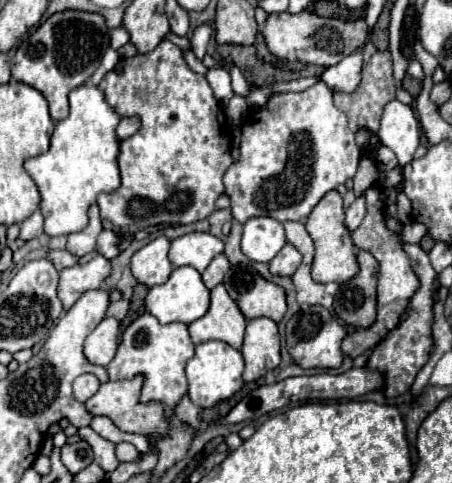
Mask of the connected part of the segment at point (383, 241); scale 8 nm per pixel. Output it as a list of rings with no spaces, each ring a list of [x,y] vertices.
[[[373,185],[365,191],[365,199],[367,199],[367,215],[363,219],[363,223],[351,233],[353,243],[359,249],[369,251],[377,261],[379,261],[379,285],[377,285],[377,321],[369,327],[369,329],[359,329],[357,333],[347,335],[347,339],[343,341],[343,353],[349,357],[357,357],[361,353],[365,353],[369,347],[373,347],[375,343],[379,343],[391,329],[397,327],[397,323],[401,321],[409,299],[415,295],[415,291],[419,289],[419,279],[413,273],[411,265],[409,265],[409,257],[405,255],[399,237],[389,231],[385,227],[385,203],[379,201],[379,193],[381,187]]]

